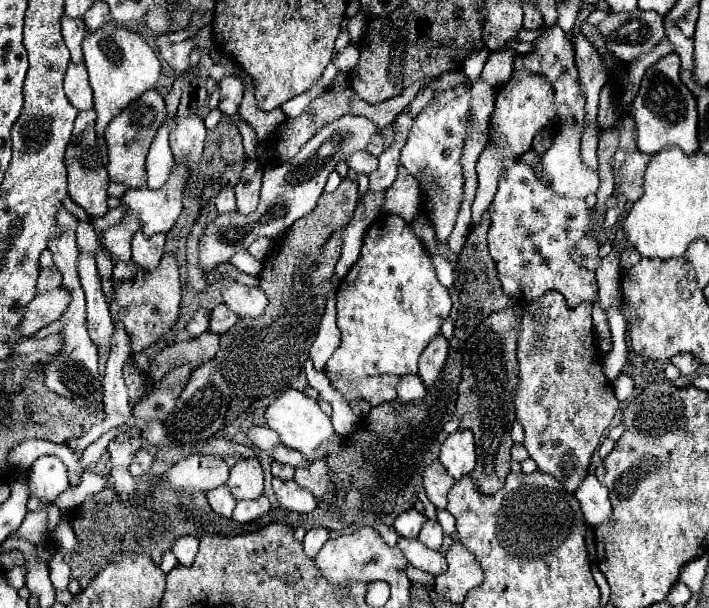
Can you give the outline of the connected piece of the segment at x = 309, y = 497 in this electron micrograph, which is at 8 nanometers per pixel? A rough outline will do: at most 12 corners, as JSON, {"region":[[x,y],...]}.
{"region":[[273,478],[283,510],[307,514],[317,506],[309,490]]}

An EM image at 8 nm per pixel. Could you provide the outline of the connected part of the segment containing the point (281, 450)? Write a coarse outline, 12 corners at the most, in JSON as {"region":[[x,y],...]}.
{"region":[[275,448],[271,452],[273,460],[289,464],[303,466],[307,464],[305,454],[299,450]]}

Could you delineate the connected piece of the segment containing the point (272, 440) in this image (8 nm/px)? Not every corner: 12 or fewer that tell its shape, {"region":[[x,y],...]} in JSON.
{"region":[[253,426],[249,440],[263,452],[281,444],[269,426]]}

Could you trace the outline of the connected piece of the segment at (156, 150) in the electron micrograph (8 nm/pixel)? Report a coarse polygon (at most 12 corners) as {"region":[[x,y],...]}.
{"region":[[175,116],[157,130],[147,154],[147,186],[161,188],[175,166],[169,134]]}

